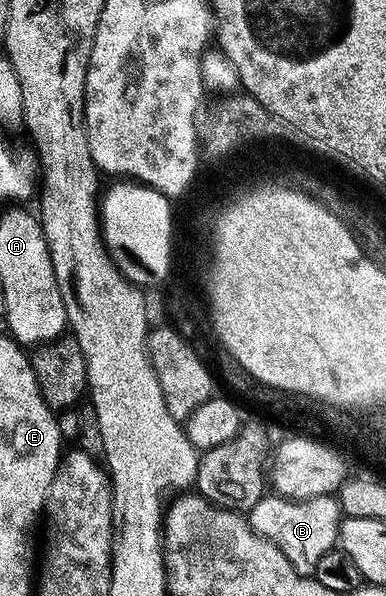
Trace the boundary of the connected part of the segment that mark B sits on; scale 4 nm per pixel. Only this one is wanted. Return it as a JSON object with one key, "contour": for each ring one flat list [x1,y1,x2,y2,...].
{"contour":[[265,494,247,513,247,518,256,533,279,546,296,572,312,574,315,573,318,558,337,547,342,504,331,495,312,500,290,500,277,494]]}

